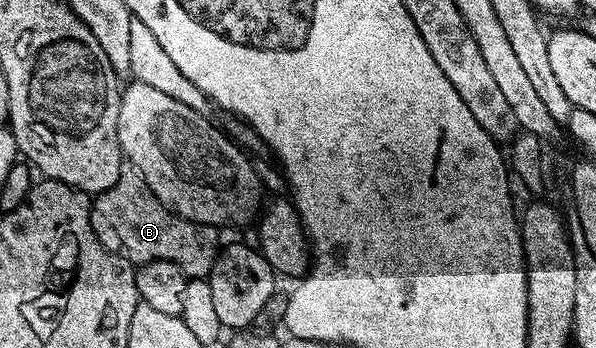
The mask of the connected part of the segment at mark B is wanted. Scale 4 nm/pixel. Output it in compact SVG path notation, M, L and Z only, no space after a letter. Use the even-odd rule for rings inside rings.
M121 163L119 181L115 181L111 189L96 196L95 205L114 223L121 251L130 263L140 265L156 259L171 261L179 265L179 269L189 279L206 278L213 270L219 254L218 228L212 224L195 223L192 219L184 219L182 215L174 215L157 200L155 193L151 193L145 179L138 174L132 163Z

